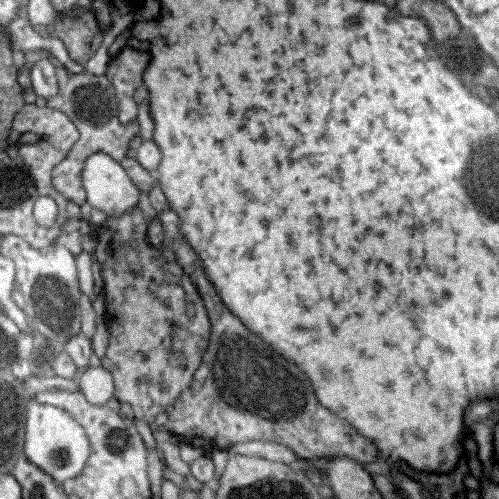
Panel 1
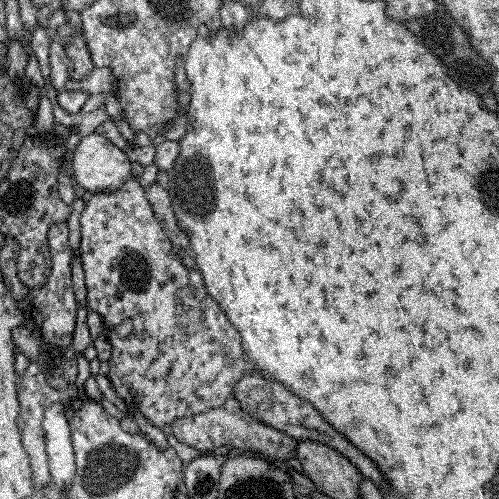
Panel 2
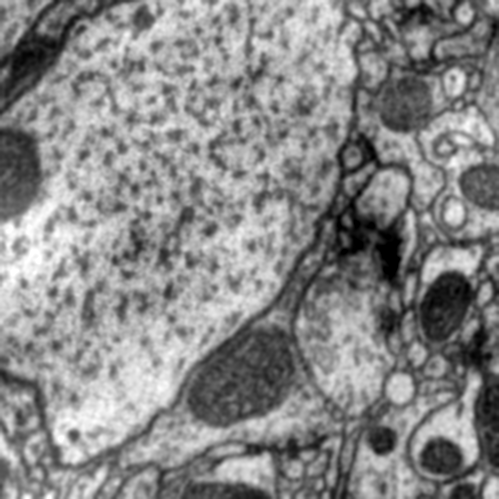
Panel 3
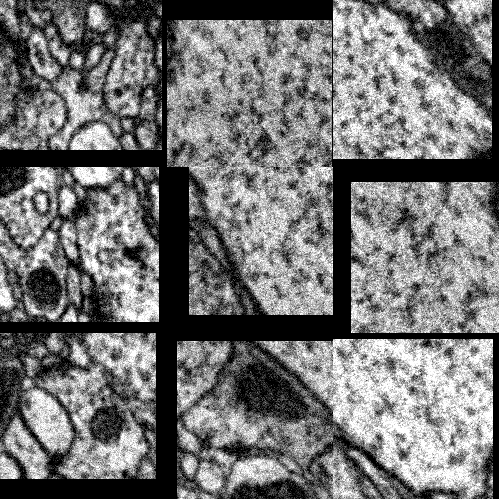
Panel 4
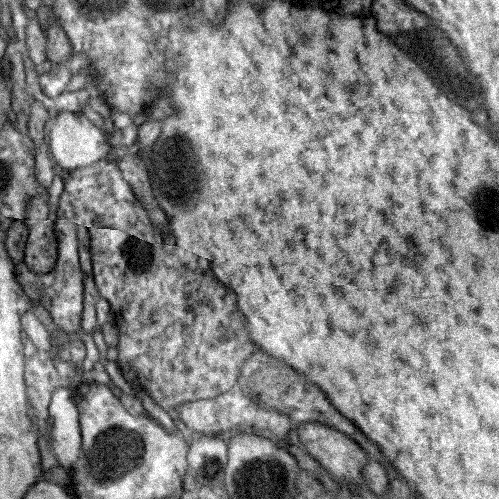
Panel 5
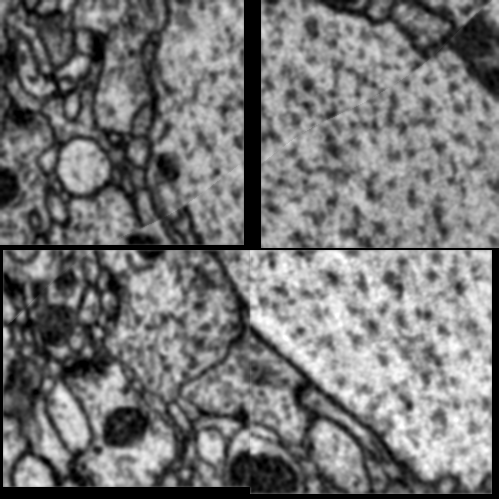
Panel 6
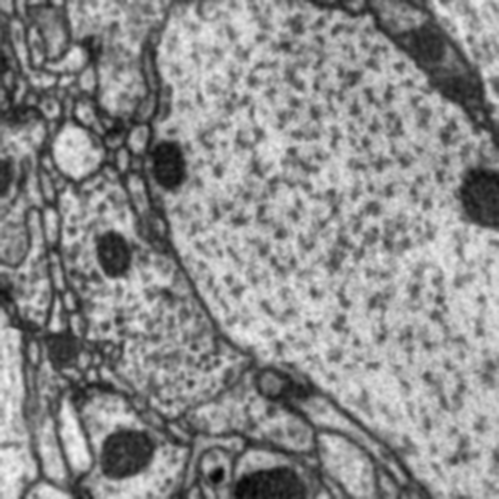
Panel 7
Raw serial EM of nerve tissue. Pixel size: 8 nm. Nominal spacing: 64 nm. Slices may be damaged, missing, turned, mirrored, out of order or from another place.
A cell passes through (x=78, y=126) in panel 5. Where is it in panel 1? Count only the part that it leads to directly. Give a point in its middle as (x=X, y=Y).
(x=107, y=185)

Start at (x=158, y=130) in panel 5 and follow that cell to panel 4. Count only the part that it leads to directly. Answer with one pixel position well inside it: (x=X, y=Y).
(x=147, y=134)

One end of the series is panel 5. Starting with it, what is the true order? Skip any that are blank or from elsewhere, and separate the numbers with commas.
5, 2, 7, 6, 4, 1, 3

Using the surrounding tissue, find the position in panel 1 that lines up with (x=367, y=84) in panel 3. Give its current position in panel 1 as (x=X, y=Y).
(x=131, y=84)

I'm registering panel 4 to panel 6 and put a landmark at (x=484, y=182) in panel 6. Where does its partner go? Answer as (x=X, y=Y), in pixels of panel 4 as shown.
(x=481, y=207)

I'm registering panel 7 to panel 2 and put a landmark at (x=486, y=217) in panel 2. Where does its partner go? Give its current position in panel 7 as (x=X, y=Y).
(x=473, y=230)

